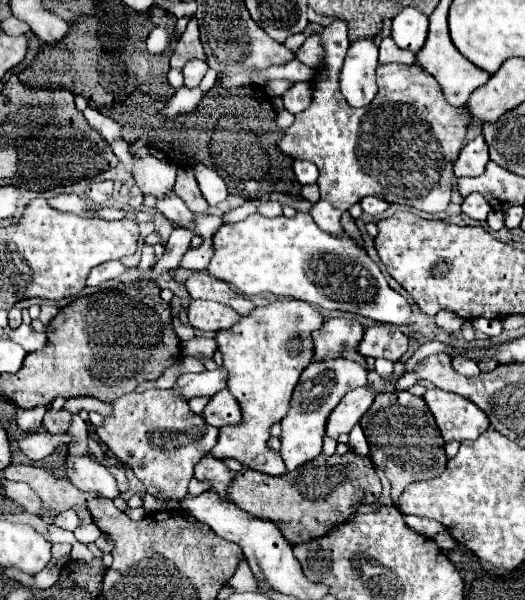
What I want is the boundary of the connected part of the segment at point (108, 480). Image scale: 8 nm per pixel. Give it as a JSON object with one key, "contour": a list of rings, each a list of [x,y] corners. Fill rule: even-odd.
{"contour":[[[66,457],[66,479],[80,491],[98,493],[108,499],[114,499],[120,495],[116,487],[116,479],[110,475],[110,471],[98,463],[94,463],[90,457]]]}

